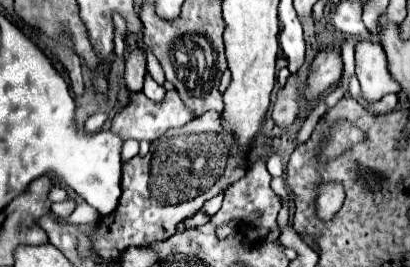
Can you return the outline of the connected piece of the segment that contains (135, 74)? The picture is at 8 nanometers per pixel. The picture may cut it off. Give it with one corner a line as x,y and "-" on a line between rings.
131,51
127,65
125,65
125,83
129,91
137,93
143,89
143,79
145,79
145,55
141,51

